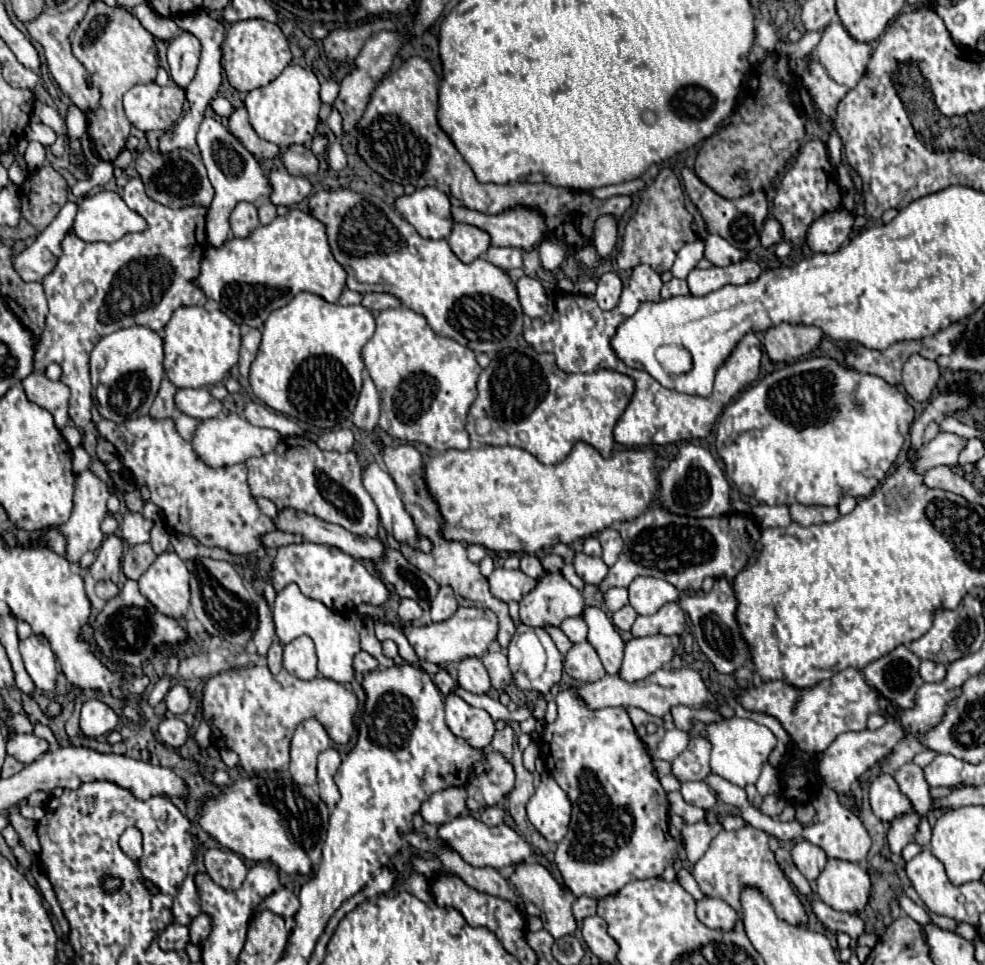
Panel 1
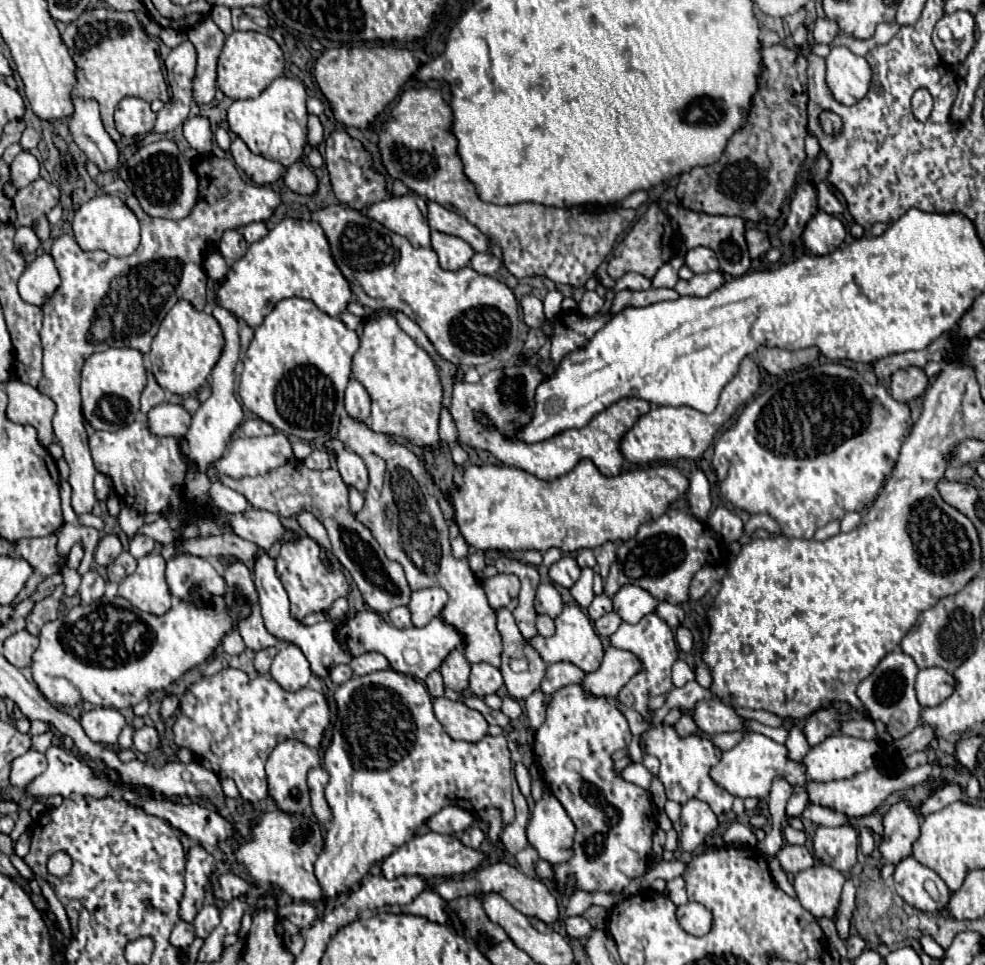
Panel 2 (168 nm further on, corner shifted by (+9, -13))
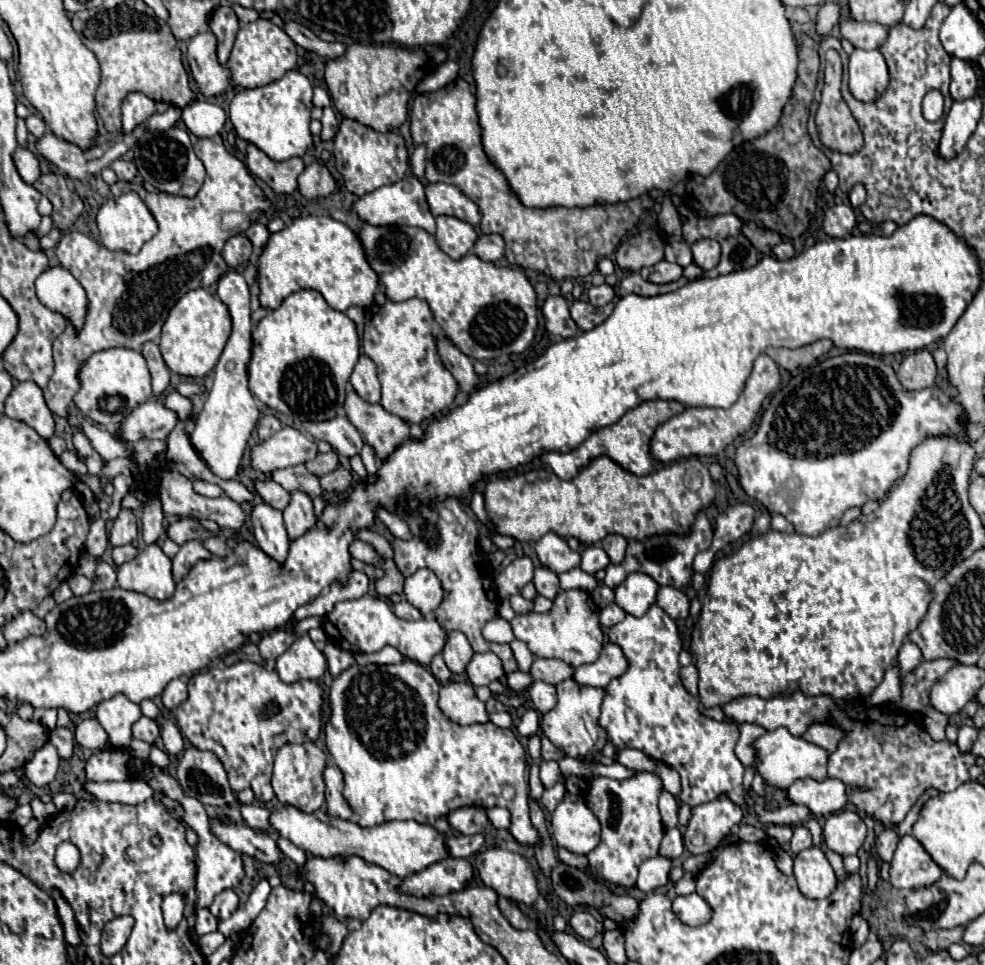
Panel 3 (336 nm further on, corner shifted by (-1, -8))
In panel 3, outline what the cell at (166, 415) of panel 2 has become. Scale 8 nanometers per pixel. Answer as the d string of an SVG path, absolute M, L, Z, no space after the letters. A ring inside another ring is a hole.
M143 402L123 418L119 428L119 438L127 442L137 442L141 438L165 440L173 426L177 424L175 412L167 410L163 402Z

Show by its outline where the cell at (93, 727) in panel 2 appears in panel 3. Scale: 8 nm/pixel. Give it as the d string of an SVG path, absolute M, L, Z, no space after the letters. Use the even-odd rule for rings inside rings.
M115 694L97 706L97 720L117 748L127 748L131 742L131 724L139 720L141 708L123 694Z

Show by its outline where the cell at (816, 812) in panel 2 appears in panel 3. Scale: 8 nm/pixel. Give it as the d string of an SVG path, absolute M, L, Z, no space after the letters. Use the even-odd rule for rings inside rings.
M789 804L785 808L777 808L777 810L763 810L763 806L757 806L755 812L761 822L787 824L787 826L803 824L809 818L809 810L803 806L797 806L797 804Z

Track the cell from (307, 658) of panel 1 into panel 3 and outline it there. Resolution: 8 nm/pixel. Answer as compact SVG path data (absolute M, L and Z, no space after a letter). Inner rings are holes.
M307 634L299 636L291 648L277 658L277 674L283 682L291 684L297 680L317 680L327 670L323 652L311 642Z

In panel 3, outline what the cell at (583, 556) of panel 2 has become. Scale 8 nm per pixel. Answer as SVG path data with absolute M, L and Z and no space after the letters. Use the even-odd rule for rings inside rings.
M587 546L581 556L583 556L581 568L587 574L595 574L595 572L603 570L609 564L609 556L605 554L605 550L601 546Z

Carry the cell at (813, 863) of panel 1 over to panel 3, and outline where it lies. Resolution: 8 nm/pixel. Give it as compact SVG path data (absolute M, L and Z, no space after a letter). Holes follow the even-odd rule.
M797 826L793 828L793 838L791 838L791 850L801 852L803 848L811 848L811 832L807 830L807 826Z

